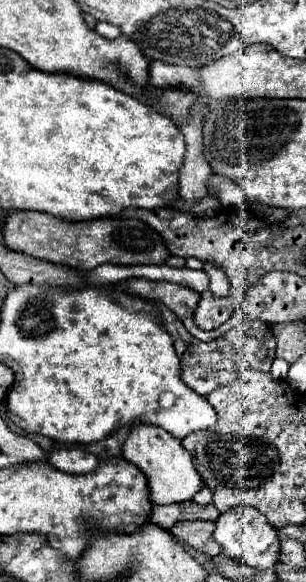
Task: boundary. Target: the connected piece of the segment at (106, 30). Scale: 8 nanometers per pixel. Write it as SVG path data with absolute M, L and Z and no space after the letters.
M99 22L95 30L97 30L103 38L107 38L107 40L115 40L115 38L121 36L121 32L119 32L113 24L107 24L107 22Z

